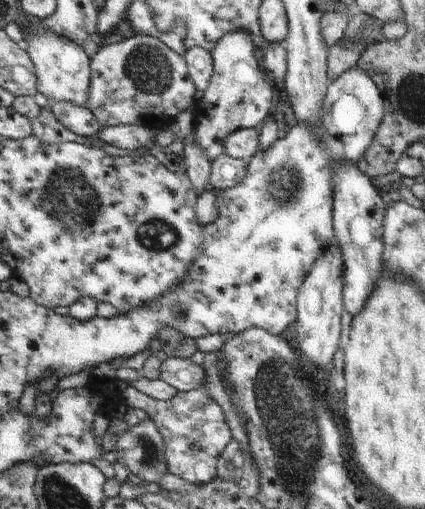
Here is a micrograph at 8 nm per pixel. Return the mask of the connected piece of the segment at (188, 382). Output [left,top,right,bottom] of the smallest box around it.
[158,358,204,392]

